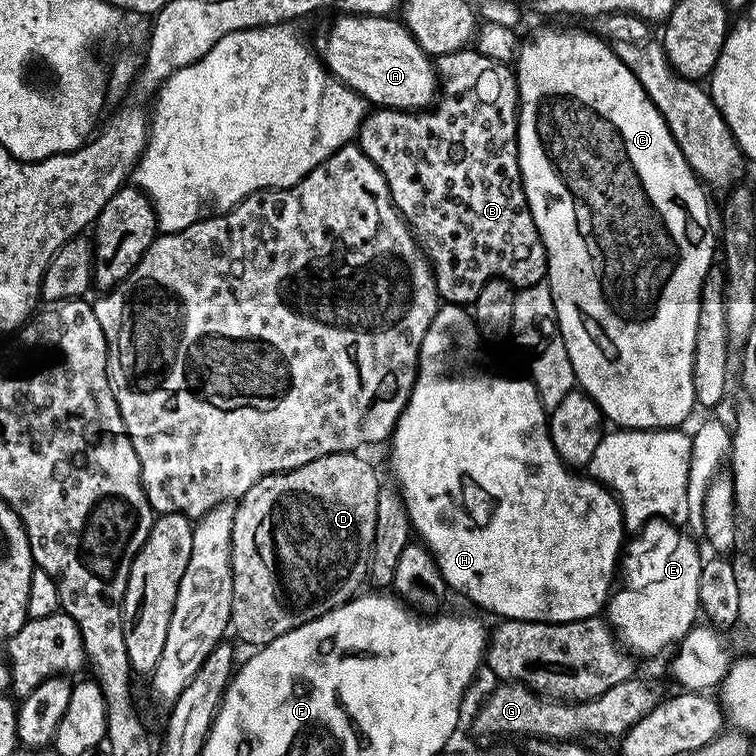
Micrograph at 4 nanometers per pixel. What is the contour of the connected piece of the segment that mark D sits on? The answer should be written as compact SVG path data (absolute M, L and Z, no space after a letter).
M335 452L322 458L314 458L314 462L306 462L306 466L298 466L294 470L275 472L264 476L246 494L240 497L235 505L236 513L232 523L232 622L231 631L244 644L263 646L274 642L274 638L282 638L290 630L302 626L306 622L314 622L314 618L322 618L330 610L342 606L346 601L361 591L360 583L368 580L368 564L372 560L372 543L374 542L374 522L378 511L378 490L381 477L376 477L372 464L363 460L356 452Z

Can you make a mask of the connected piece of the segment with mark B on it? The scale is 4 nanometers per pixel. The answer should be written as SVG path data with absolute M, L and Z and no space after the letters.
M471 47L451 52L445 56L437 56L434 60L436 78L438 81L438 99L434 106L427 110L405 110L402 108L381 108L369 111L360 124L358 143L360 148L378 166L382 178L386 178L386 186L392 195L394 206L404 217L412 235L416 237L436 279L436 292L441 301L461 306L472 306L476 303L476 296L482 294L482 286L494 279L508 281L513 289L521 290L541 283L548 274L548 255L544 249L542 238L538 234L538 226L534 226L534 218L530 214L528 199L524 193L524 180L520 176L518 162L518 142L516 141L516 121L520 107L520 93L516 90L516 73L509 65L499 64L497 60L486 58Z

